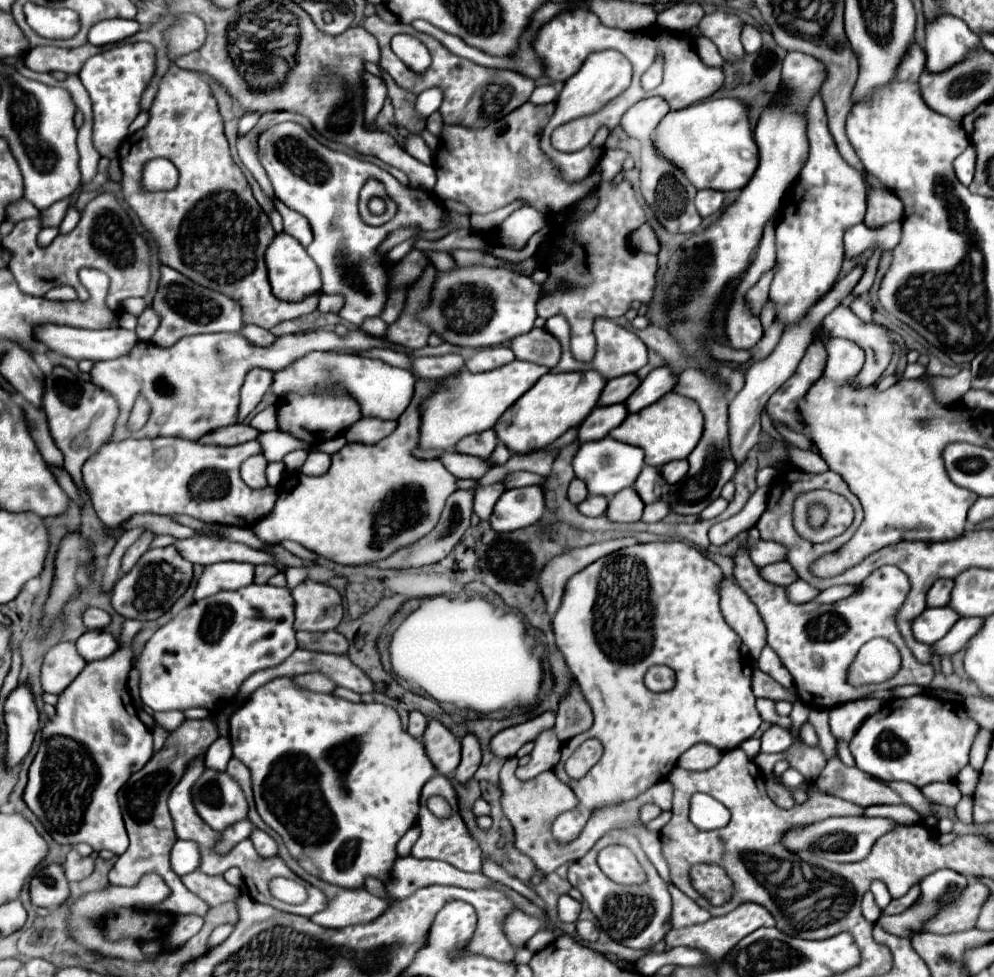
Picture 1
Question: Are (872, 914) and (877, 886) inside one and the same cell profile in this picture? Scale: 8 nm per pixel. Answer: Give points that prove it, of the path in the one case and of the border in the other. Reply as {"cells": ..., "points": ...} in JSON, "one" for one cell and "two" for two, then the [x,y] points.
{"cells":"two","points":[[870,890],[874,894],[876,903],[878,904],[878,907],[880,907],[881,910]]}

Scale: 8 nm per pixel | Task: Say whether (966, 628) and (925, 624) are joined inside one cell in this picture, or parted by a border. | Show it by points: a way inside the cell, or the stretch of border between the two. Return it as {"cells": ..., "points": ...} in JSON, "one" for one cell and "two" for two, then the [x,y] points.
{"cells":"two","points":[[932,646],[950,631],[959,618]]}

